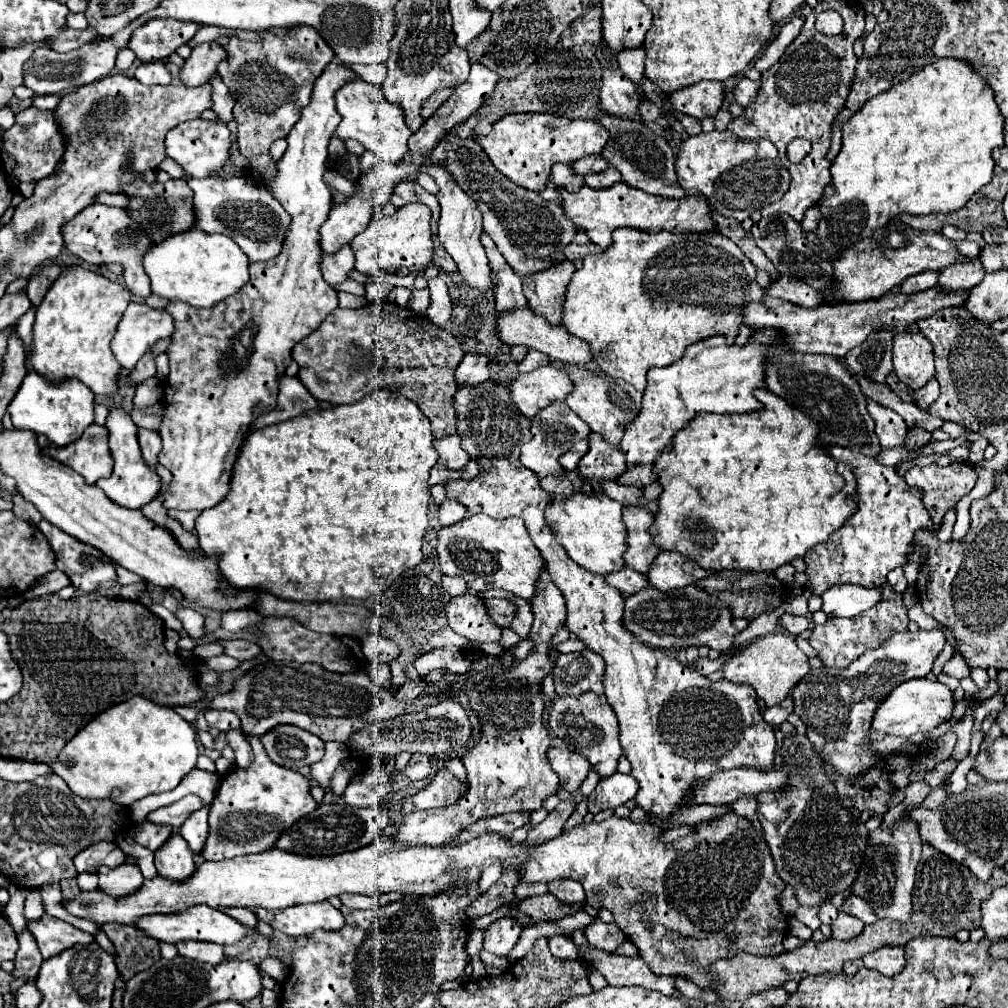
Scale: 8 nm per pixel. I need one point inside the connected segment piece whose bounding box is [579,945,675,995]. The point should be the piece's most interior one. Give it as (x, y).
(618, 970)

